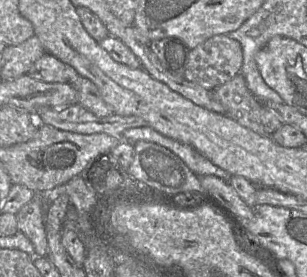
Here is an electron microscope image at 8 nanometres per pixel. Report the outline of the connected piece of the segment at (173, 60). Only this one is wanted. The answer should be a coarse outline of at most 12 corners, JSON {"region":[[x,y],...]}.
{"region":[[177,38],[149,43],[172,75],[184,78],[190,49]]}

